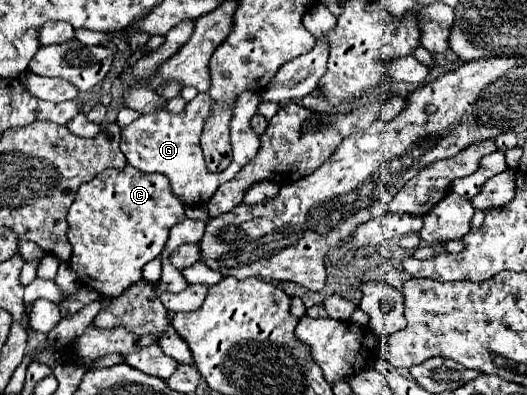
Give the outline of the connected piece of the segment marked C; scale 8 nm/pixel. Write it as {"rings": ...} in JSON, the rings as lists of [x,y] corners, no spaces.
{"rings":[[[129,164],[125,166],[125,170],[103,170],[101,174],[97,174],[97,178],[85,182],[79,188],[77,198],[69,208],[67,236],[73,246],[73,256],[69,258],[69,264],[79,274],[83,286],[97,290],[103,298],[119,296],[123,290],[127,290],[141,278],[143,266],[163,252],[165,242],[169,238],[169,230],[177,222],[181,222],[181,218],[185,218],[185,206],[171,192],[169,180],[163,174],[147,174]]]}

